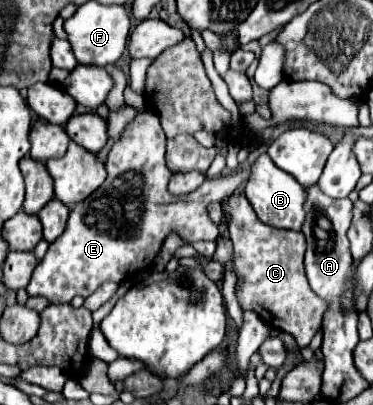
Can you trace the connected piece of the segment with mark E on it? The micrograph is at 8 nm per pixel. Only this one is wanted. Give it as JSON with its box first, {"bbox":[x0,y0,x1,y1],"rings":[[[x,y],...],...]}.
{"bbox":[26,111,250,303],"rings":[[[152,111],[138,113],[108,153],[108,177],[102,187],[72,209],[68,229],[48,247],[44,259],[36,265],[26,287],[30,297],[42,295],[50,303],[70,303],[76,295],[92,295],[96,287],[106,281],[122,283],[132,273],[153,264],[154,257],[160,253],[172,231],[188,243],[218,239],[218,227],[208,217],[206,207],[212,201],[222,201],[226,195],[232,195],[240,183],[248,181],[250,171],[238,169],[226,177],[206,179],[202,187],[190,195],[176,197],[168,191],[172,171],[164,163],[164,151],[166,135],[160,127],[158,115]]]}

